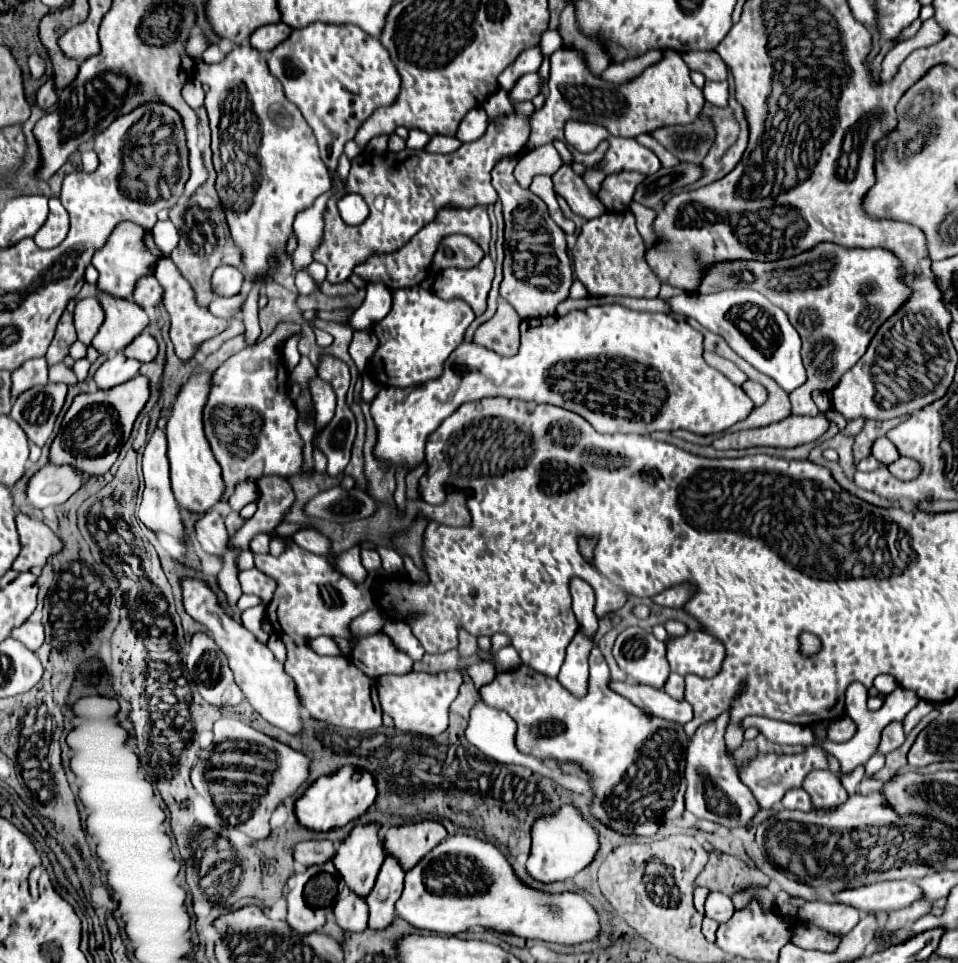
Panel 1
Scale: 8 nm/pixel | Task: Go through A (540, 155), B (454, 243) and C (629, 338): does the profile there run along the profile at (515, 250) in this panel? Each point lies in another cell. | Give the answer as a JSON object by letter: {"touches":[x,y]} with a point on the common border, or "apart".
{"A":{"touches":[516,178]},"B":"apart","C":{"touches":[538,317]}}

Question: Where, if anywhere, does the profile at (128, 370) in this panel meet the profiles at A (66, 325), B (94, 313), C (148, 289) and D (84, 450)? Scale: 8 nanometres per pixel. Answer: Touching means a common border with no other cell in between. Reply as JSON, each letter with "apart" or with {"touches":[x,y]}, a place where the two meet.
{"A":"apart","B":"apart","C":"apart","D":{"touches":[119,383]}}

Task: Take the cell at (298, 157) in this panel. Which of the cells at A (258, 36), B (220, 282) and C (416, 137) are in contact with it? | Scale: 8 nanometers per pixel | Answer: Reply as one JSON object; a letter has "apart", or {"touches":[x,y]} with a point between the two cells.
{"A":{"touches":[255,47]},"B":{"touches":[244,276]},"C":"apart"}

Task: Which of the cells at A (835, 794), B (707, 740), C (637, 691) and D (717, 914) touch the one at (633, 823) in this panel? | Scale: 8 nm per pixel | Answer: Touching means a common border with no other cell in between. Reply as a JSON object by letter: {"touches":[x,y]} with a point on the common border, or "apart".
{"A":"apart","B":{"touches":[684,774]},"C":{"touches":[640,708]},"D":"apart"}

